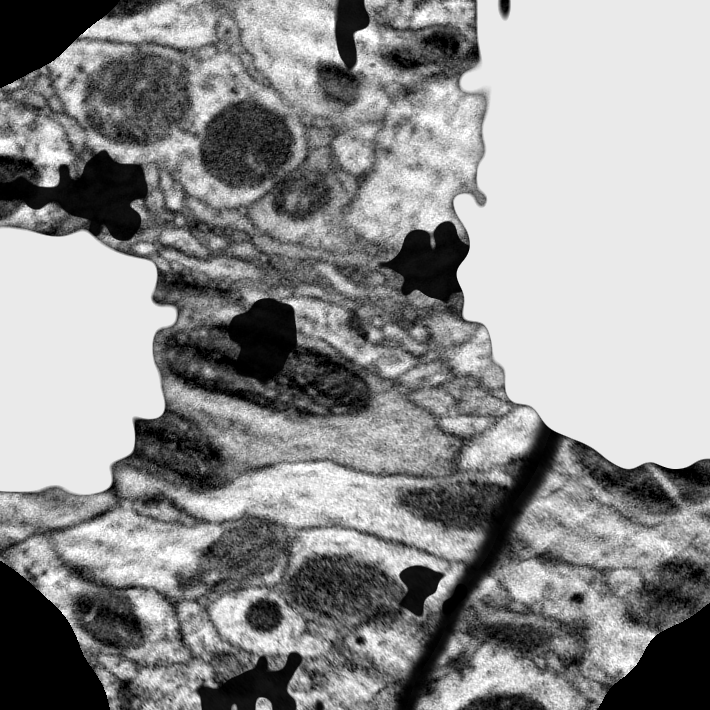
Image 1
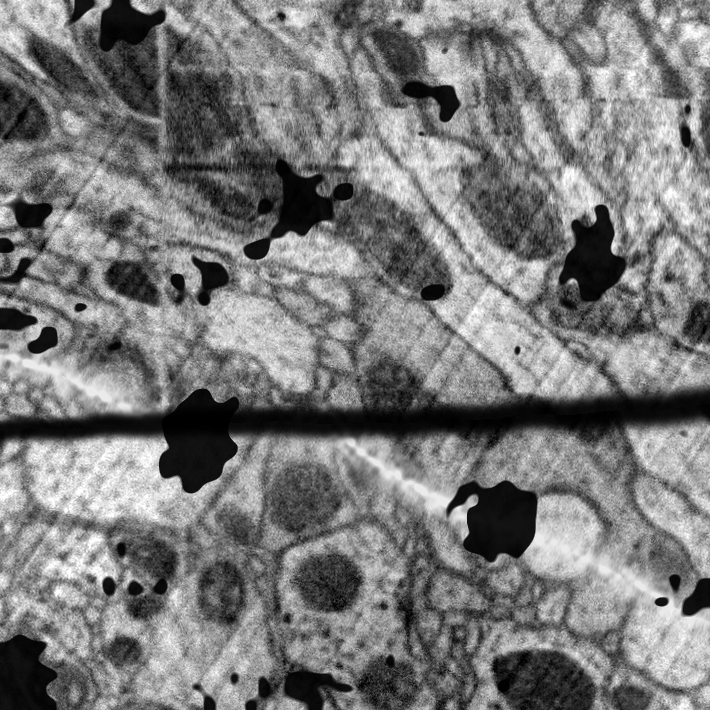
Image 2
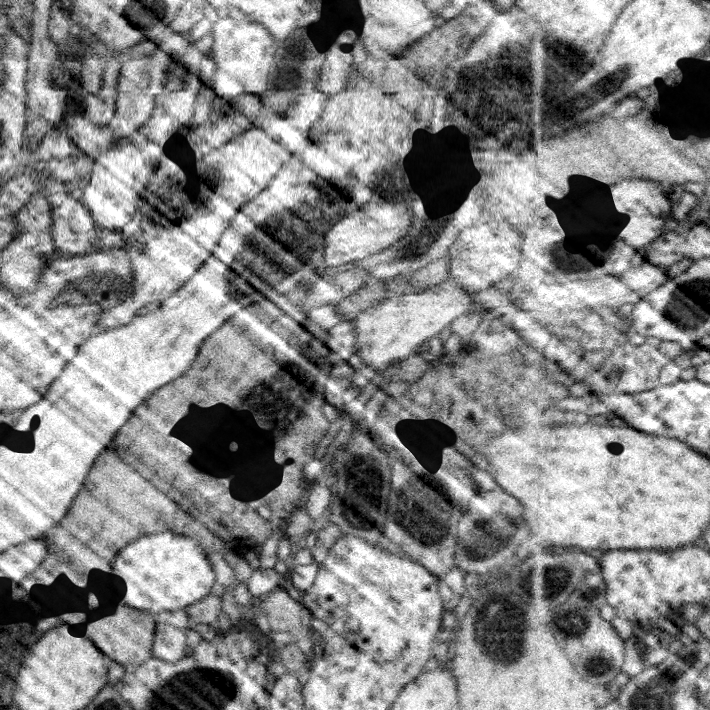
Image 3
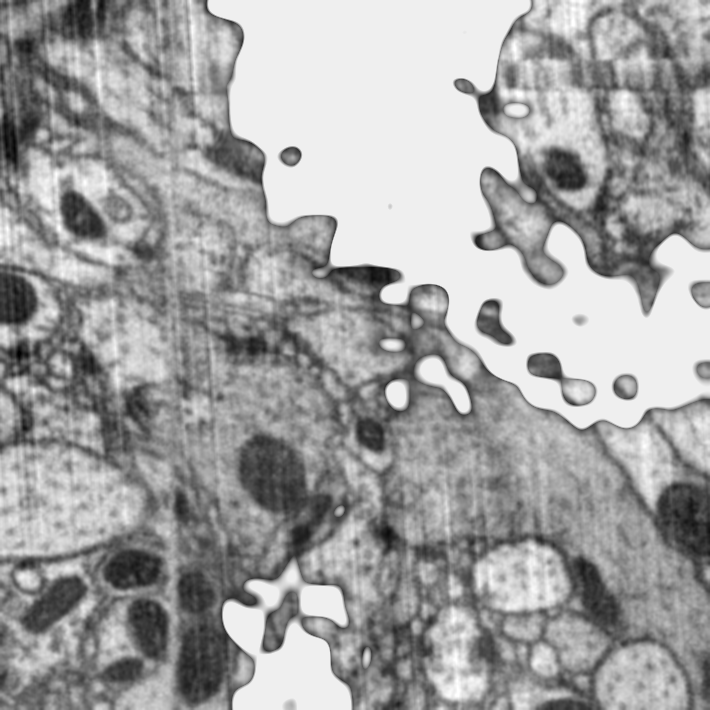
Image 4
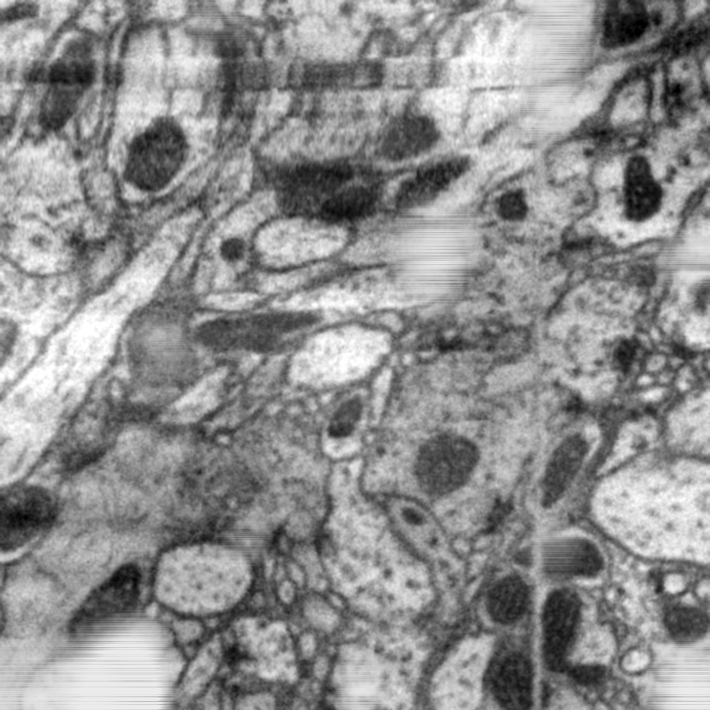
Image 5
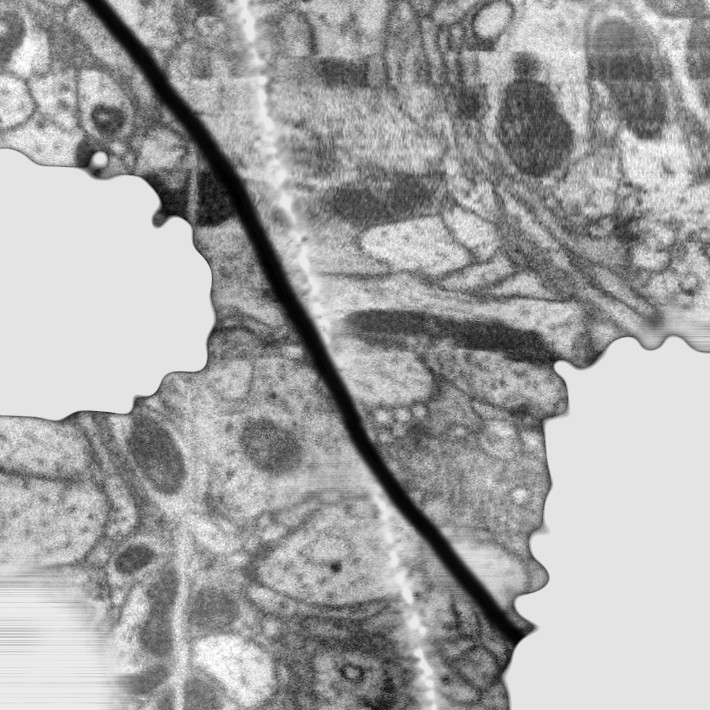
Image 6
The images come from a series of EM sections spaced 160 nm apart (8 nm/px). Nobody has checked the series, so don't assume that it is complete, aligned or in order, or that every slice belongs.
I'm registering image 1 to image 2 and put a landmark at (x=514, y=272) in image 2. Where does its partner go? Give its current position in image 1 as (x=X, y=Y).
(x=295, y=546)

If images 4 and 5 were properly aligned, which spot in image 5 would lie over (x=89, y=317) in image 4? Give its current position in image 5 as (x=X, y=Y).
(x=620, y=317)

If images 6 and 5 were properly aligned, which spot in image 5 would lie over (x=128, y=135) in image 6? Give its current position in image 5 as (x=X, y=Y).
(x=601, y=137)

